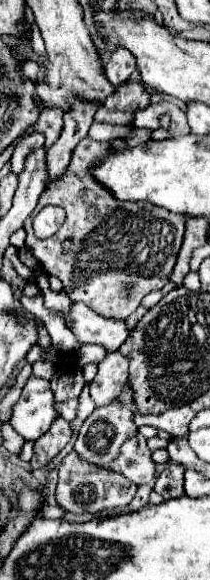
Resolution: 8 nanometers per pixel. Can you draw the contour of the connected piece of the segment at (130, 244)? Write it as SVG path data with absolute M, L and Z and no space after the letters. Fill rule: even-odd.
M85 137L73 151L71 165L59 185L51 185L39 197L35 211L23 223L27 231L25 245L33 257L41 263L47 275L59 277L63 291L73 303L85 303L99 315L111 319L127 319L139 305L141 299L161 289L173 271L177 253L183 243L185 219L179 213L167 213L147 203L121 203L91 181L91 165L109 153L109 143L93 141ZM45 205L57 205L65 209L65 223L49 239L37 239L33 235L33 219ZM63 241L71 241L69 253L63 253Z

